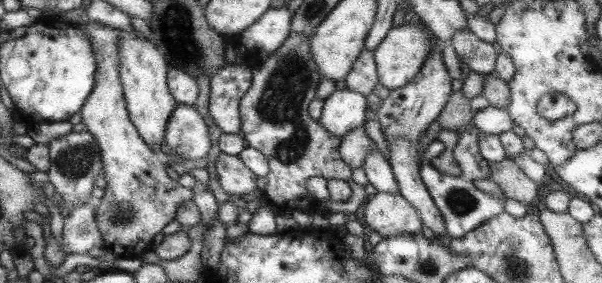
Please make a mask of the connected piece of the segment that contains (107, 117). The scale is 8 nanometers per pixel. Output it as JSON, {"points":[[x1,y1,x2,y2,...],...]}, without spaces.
{"points":[[86,22,80,29,90,42,97,69,92,93,80,109,81,122,99,149,102,177,106,183,103,196,95,201,95,225,106,250,119,258,141,258,152,248,155,234,174,221,176,209,187,200,191,201,193,193,167,176,166,165,157,160,129,120,116,55,116,41,121,31,94,22]]}

